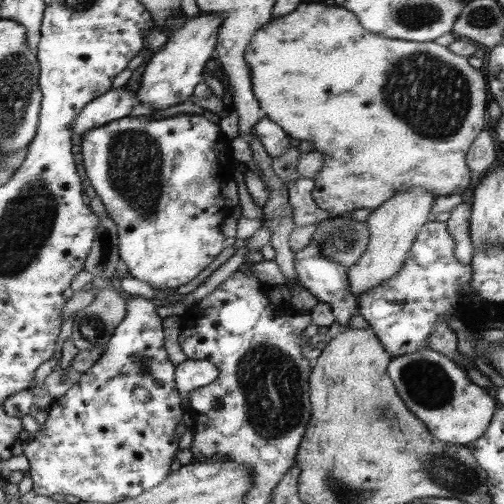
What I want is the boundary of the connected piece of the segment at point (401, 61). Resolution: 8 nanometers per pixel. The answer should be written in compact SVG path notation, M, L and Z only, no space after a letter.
M325 2L300 3L294 12L286 16L274 17L266 23L252 38L246 52L246 59L252 69L253 92L263 110L265 117L277 121L281 128L298 142L308 141L312 148L324 156L325 166L316 175L315 187L311 196L319 208L330 216L344 215L353 209L374 210L387 203L400 192L410 192L412 187L422 187L432 192L435 197L450 194L464 194L472 184L471 171L466 163L466 154L476 141L478 134L484 131L484 114L490 101L487 80L480 69L468 63L468 57L454 54L448 47L430 43L398 40L367 31L358 20L358 15L340 5L326 5Z

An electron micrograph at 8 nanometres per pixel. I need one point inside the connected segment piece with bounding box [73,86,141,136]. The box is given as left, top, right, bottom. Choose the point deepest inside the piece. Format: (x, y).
(116, 103)

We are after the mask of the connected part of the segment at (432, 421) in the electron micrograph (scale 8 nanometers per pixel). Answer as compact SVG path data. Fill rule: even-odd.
M433 349L393 357L388 373L408 408L442 442L467 446L487 431L498 408L488 388L474 384L463 367Z

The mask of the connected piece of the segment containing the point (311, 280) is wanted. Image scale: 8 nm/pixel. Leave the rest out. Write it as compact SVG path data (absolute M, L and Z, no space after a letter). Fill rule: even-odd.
M313 240L306 248L295 252L294 264L297 280L310 294L316 296L319 302L332 305L336 321L342 330L346 330L349 327L351 316L358 313L357 298L350 290L350 282L346 278L347 268L338 262L334 262L333 259L321 255L320 246L319 241Z

